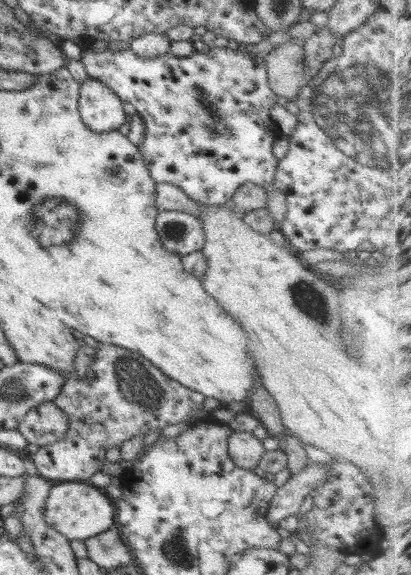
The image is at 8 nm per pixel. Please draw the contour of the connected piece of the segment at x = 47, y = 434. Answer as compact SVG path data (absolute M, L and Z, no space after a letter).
M52 401L30 409L17 425L17 429L29 443L41 447L64 438L68 424L68 414L64 414Z

